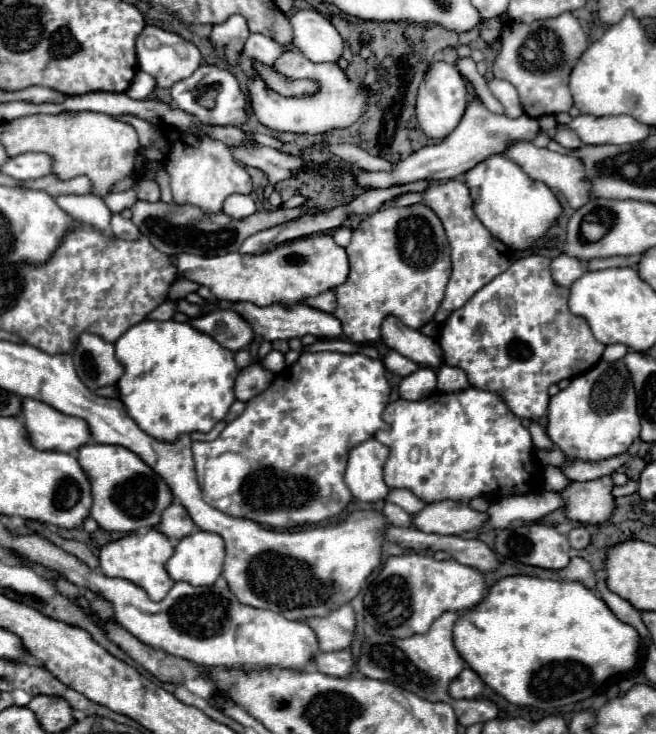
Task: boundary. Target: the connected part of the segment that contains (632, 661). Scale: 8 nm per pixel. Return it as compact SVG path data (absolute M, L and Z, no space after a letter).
M507 576L503 580L499 580L489 594L483 598L483 602L469 612L461 612L461 618L457 620L455 628L453 628L453 642L457 652L463 656L463 660L469 664L471 670L477 670L477 674L483 678L483 682L493 688L497 694L501 694L503 698L507 698L509 702L517 704L517 706L535 706L535 708L557 708L557 706L565 706L565 704L575 704L581 702L585 698L591 698L607 678L621 674L621 672L629 672L635 668L637 664L637 652L639 652L639 632L621 622L607 606L601 598L597 598L589 588L585 588L581 582L557 582L557 580L541 580L537 576Z

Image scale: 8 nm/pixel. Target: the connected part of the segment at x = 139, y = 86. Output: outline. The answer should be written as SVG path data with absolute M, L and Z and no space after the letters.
M139 70L139 72L135 74L135 78L133 78L127 94L129 94L129 98L139 98L139 100L143 100L143 98L149 98L155 88L157 88L155 78L149 76L147 72L141 72L141 70Z

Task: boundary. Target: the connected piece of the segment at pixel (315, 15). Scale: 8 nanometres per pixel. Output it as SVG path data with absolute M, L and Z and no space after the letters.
M297 10L289 16L293 48L311 62L335 62L343 54L343 38L317 10Z

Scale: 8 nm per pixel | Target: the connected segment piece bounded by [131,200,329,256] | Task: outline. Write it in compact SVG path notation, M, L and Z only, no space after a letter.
M137 200L131 206L131 220L133 224L145 234L157 250L175 256L175 254L197 254L197 256L223 256L229 252L237 252L239 246L243 244L245 238L249 238L255 232L273 228L281 222L295 220L299 216L307 214L327 214L329 210L325 208L309 208L309 206L297 206L297 208L275 208L275 210L263 210L255 212L243 220L233 220L227 216L223 210L207 214L197 206L191 204L165 204L165 202L147 202L147 200Z

